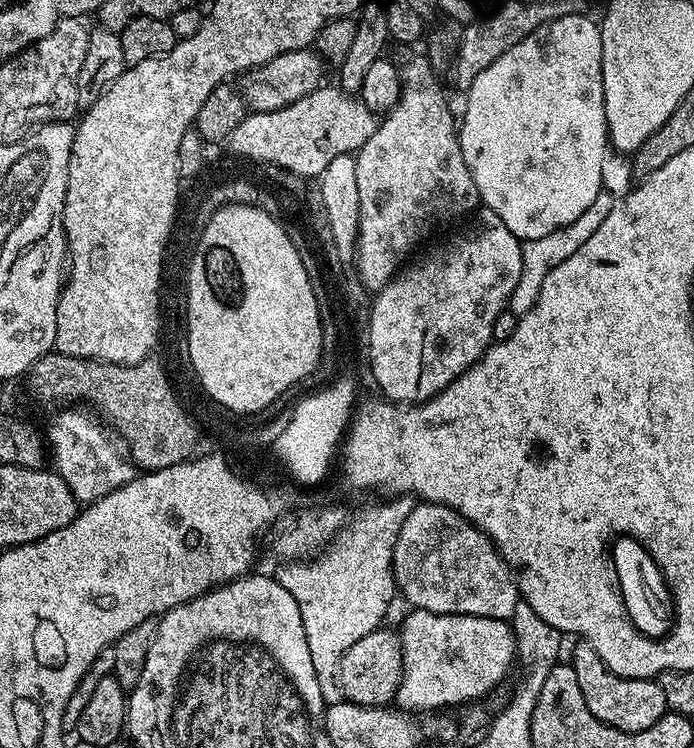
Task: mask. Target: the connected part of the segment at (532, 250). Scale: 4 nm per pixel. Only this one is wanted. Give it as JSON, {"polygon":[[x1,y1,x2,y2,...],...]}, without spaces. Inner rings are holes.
{"polygon":[[624,154,605,156,602,162,603,190,598,194,598,198,594,198,594,202,590,202,590,206,586,210,582,210,582,215,574,218,574,222,570,222,566,227,559,228,557,232,546,234,546,238,523,241,522,278,518,278,518,286,514,288,514,294,508,300,507,309,518,317,525,316,534,306,534,302,538,302,538,294,542,291,542,284,546,282,546,274,550,274,550,270,554,270,554,266,566,262,566,258,570,258,570,254,575,254,588,241,590,234,594,234,594,230,598,230,598,226,602,226,602,222,606,222,606,214,610,214,610,210,616,205,617,198,631,192,633,187,634,177,629,157]]}

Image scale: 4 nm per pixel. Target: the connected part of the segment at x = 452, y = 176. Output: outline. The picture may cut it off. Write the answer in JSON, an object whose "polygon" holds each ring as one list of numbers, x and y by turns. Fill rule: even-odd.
{"polygon":[[419,54,419,56,410,57,405,64,402,64,400,68,400,79,404,81,404,90,400,94,399,104,394,105,392,111,387,113,387,115,377,123,374,134,370,134,370,138,354,156,357,164,358,191,359,197,361,198,360,232,357,235,354,269,356,268,357,274,360,275,361,282,365,285,360,284,363,285,368,292,370,290,369,293,372,294,379,292,381,288,384,288,391,282,393,276,401,271,402,265,409,259,407,256,410,255,439,224,444,224,447,220,454,219,455,216,464,216,467,212,469,212,469,214,475,213,480,204,480,195,474,186,474,178,470,178,470,170,462,158,460,138,458,135,458,120,457,117,452,117,452,112,448,109,448,100,444,97,444,92,440,89,439,82,436,81,436,79,438,79,436,69,434,69,427,56]]}

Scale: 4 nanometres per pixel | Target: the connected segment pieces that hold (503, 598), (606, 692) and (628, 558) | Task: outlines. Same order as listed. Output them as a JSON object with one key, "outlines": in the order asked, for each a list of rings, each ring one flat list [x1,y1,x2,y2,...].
{"outlines":[[[418,502,413,505,410,514,406,518,406,522,402,522,402,530,398,534,398,542,392,551,392,573,396,575,396,587,399,595,401,597,405,596,405,598,412,603,411,607,413,609,421,608,422,610,433,612,434,614,470,614,478,618,498,618,499,620,511,621,514,608,522,599,514,570,502,559,499,550,496,548,496,543,492,541,487,534,475,528,466,517,455,512,453,508,445,504]],[[583,642,577,644,570,657,570,663,574,675,578,678,578,687,582,689,582,698,586,698,586,706,590,706,590,714,594,714,598,722,623,732,637,732,650,730,650,726,654,726,658,718,670,711,659,679,622,678,604,665,602,658,598,658,598,650]],[[617,537,610,550,610,559,620,585,620,596,635,628,656,639,667,635,674,623,674,605,660,568,652,556,632,537]]]}

